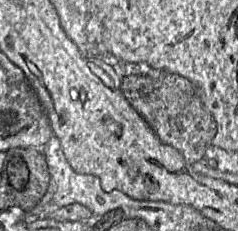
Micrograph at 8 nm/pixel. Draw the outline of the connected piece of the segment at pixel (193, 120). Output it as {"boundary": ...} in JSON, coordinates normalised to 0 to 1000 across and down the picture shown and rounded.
{"boundary":[[[702,307],[643,329],[550,320],[513,338],[508,390],[668,606],[744,645],[790,714],[853,684],[874,636],[891,628],[912,541],[798,346]]]}

